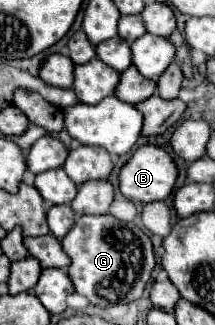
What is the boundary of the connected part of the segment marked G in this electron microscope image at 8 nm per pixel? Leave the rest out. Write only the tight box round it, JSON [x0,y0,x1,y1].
[61,214,155,306]

